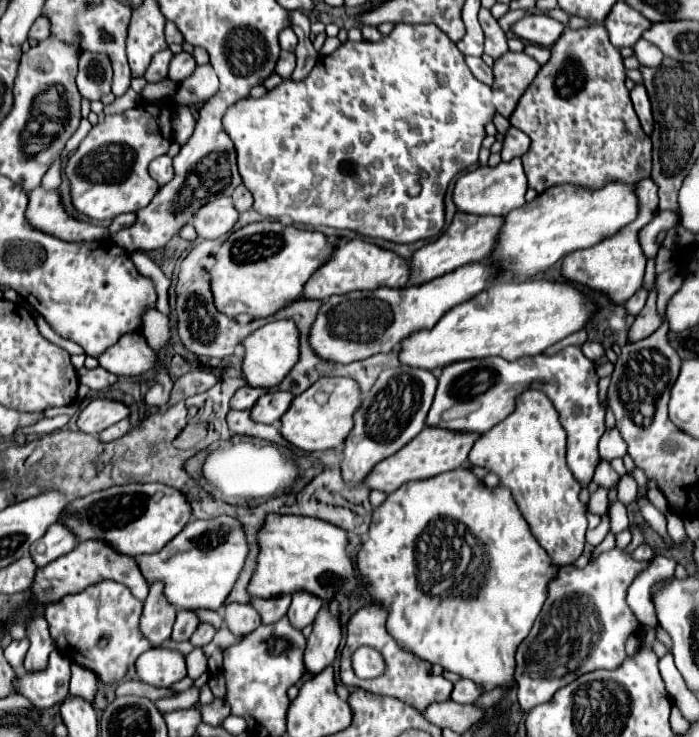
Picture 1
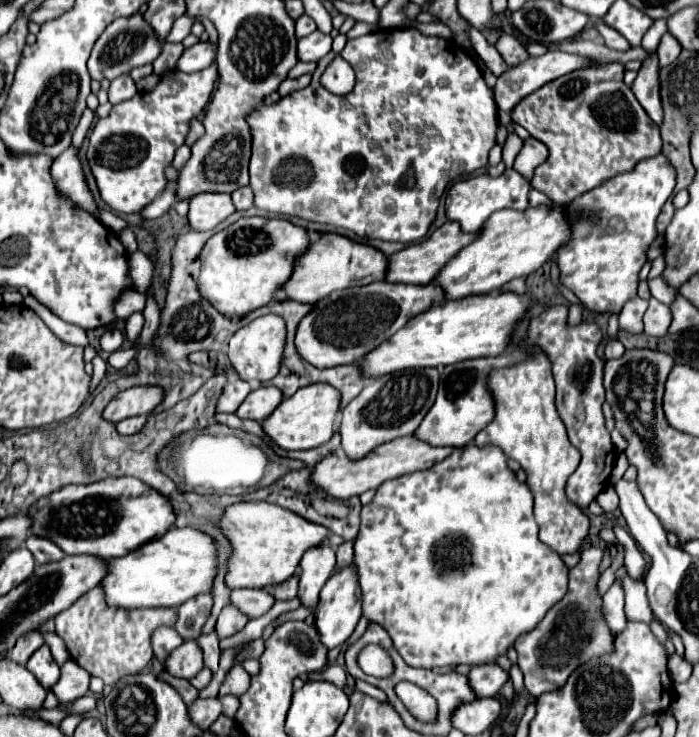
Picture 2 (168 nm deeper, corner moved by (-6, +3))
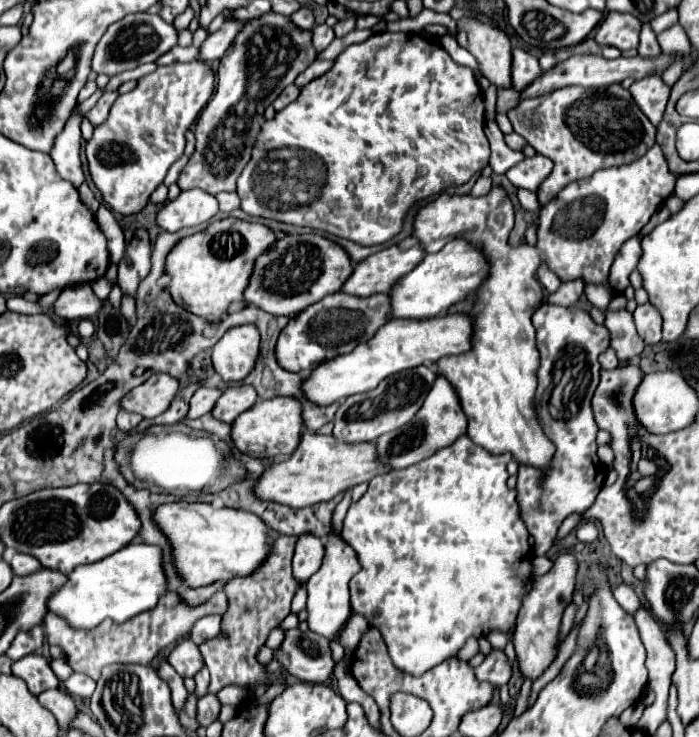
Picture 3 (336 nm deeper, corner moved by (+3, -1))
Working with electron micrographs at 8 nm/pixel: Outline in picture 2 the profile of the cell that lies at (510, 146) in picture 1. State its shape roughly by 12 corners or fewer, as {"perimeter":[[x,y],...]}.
{"perimeter":[[535,138],[525,140],[513,168],[531,182],[549,150]]}

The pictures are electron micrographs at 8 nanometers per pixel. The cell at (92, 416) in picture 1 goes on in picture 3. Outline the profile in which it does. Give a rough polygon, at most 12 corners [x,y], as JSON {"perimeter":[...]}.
{"perimeter":[[154,374],[132,388],[120,408],[156,418],[178,392],[178,380]]}

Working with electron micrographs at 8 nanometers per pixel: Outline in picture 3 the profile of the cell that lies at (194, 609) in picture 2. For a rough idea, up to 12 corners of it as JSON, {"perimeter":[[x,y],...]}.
{"perimeter":[[222,584],[186,588],[180,598],[186,606],[204,604]]}

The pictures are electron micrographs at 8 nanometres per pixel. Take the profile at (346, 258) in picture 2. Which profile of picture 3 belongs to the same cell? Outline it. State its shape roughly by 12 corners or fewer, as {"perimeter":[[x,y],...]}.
{"perimeter":[[286,234],[256,262],[246,302],[294,316],[342,290],[344,248]]}

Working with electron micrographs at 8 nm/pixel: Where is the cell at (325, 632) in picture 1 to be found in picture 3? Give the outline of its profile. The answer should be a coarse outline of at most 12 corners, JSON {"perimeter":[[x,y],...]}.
{"perimeter":[[330,534],[308,580],[308,626],[334,640],[352,614],[356,552]]}

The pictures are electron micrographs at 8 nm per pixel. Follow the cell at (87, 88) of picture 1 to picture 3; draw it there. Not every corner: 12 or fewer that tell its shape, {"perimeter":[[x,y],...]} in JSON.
{"perimeter":[[128,14],[96,44],[90,68],[116,76],[176,46],[156,14]]}

